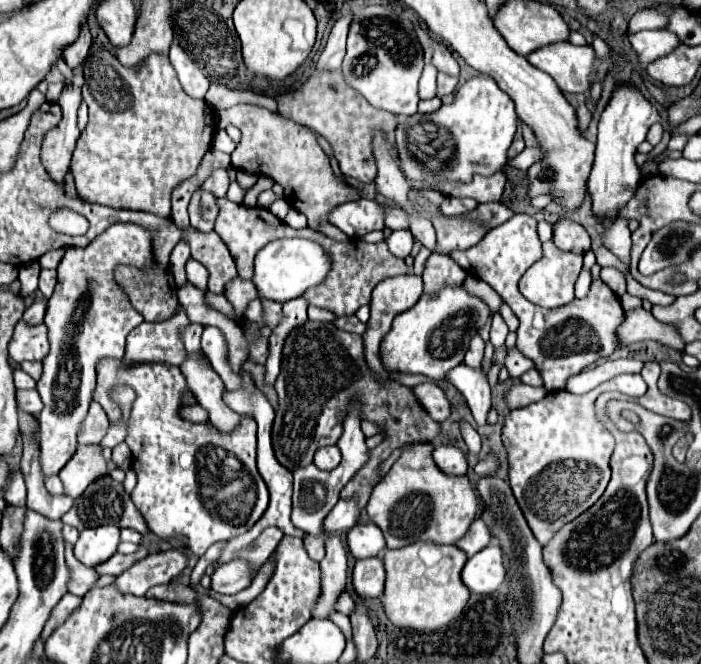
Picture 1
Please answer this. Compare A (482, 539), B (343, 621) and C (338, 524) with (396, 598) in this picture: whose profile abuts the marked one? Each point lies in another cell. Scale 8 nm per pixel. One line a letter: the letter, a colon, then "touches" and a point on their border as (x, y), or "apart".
A: touches (461, 549)
B: apart
C: apart

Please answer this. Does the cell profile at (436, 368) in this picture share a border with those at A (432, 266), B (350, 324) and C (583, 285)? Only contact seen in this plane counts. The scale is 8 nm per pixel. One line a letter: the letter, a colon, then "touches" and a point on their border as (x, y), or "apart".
A: touches (442, 288)
B: apart
C: apart

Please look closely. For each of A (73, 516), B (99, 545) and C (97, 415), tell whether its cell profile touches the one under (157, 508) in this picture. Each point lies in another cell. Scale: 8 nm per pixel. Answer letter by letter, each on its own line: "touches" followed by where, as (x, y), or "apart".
A: touches (141, 513)
B: apart
C: touches (104, 412)

